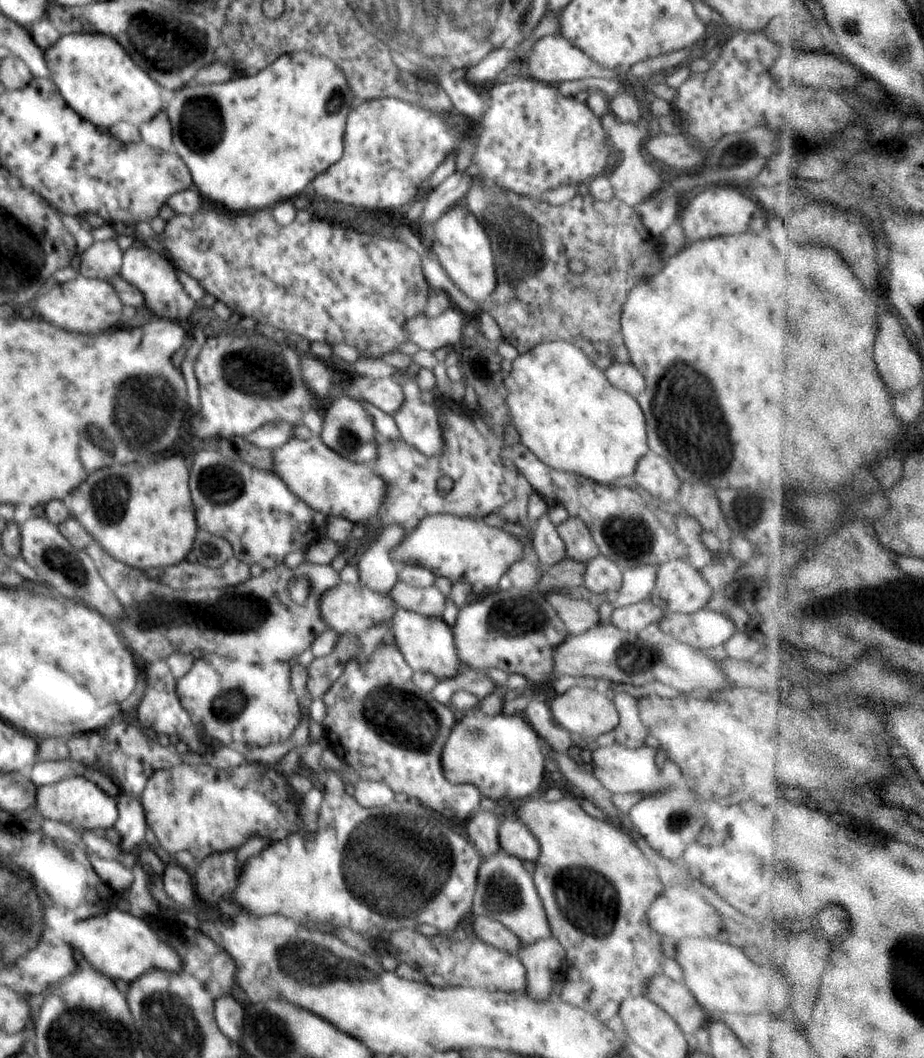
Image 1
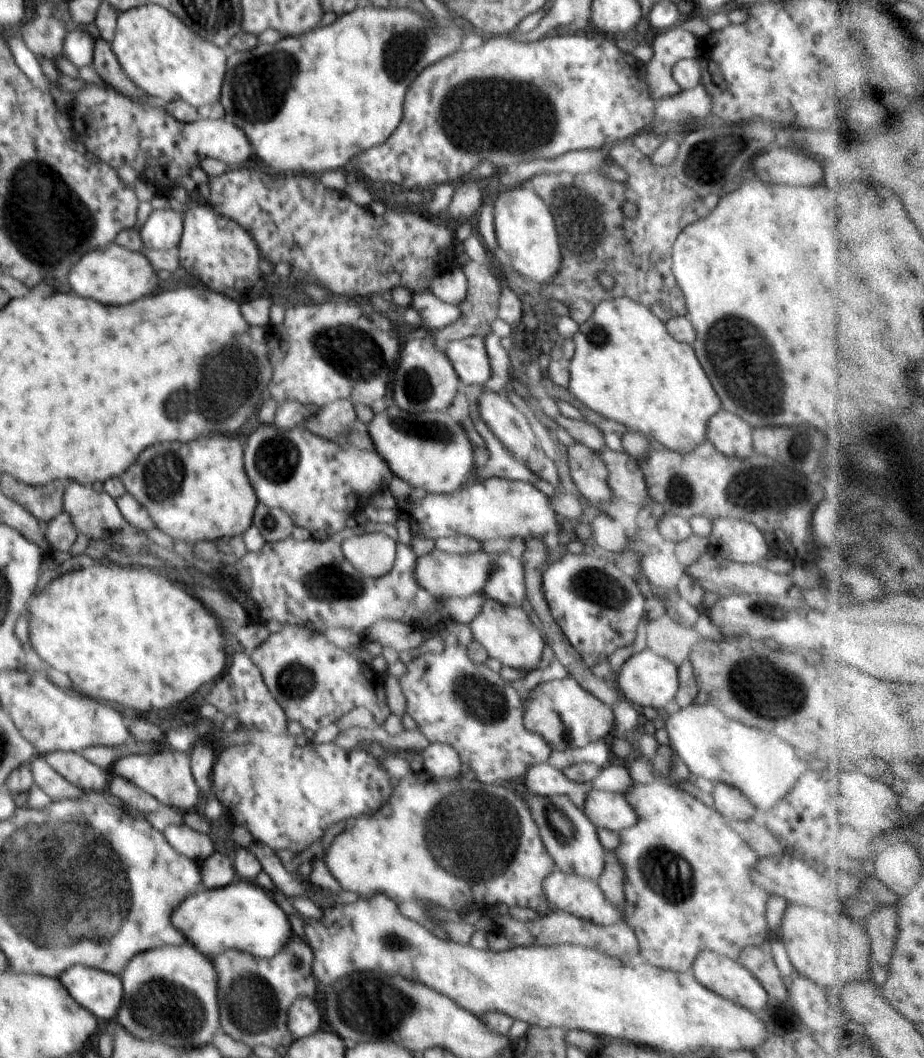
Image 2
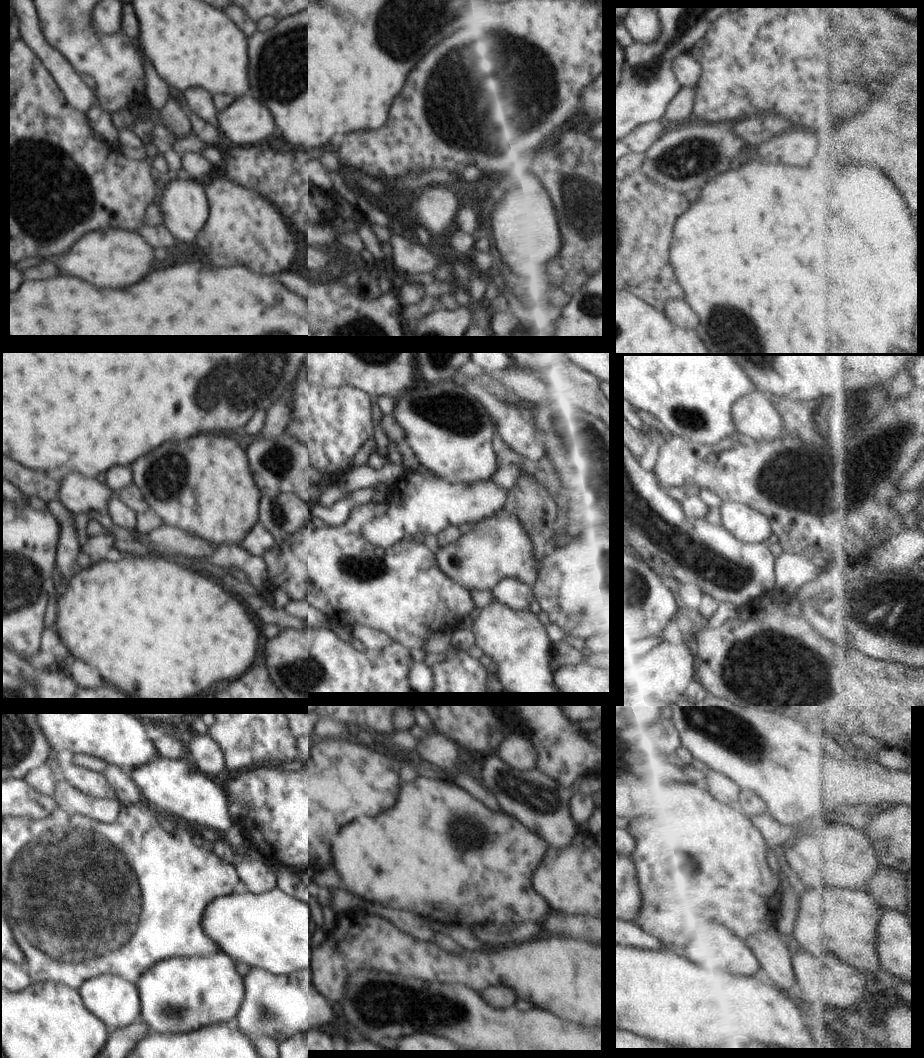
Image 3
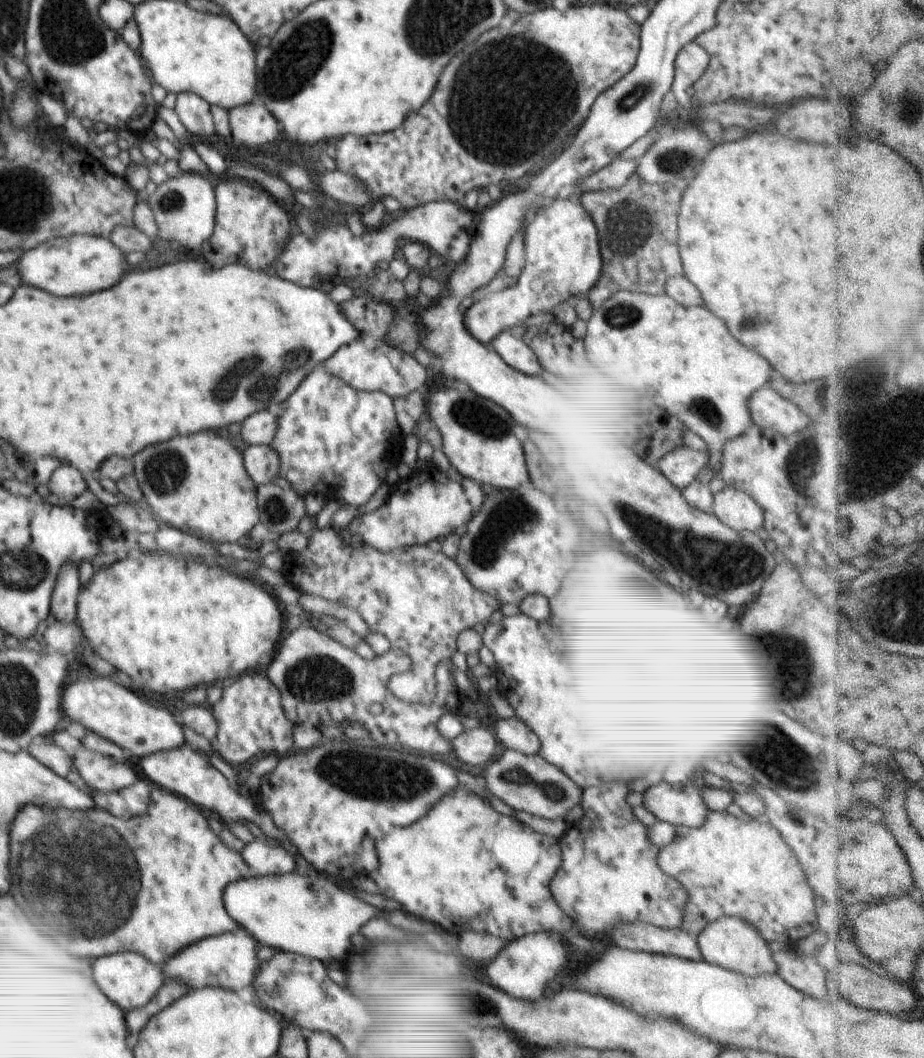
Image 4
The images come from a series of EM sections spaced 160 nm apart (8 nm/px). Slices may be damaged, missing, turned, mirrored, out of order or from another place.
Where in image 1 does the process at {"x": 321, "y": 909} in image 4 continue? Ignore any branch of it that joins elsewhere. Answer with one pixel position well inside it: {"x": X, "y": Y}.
{"x": 120, "y": 945}

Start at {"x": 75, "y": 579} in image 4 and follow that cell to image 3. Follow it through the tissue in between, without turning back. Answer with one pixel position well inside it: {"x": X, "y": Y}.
{"x": 67, "y": 564}

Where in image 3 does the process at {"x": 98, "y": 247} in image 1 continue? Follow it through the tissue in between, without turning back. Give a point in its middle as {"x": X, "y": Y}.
{"x": 184, "y": 211}

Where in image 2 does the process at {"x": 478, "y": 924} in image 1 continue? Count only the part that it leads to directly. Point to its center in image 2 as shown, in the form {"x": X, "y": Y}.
{"x": 581, "y": 897}

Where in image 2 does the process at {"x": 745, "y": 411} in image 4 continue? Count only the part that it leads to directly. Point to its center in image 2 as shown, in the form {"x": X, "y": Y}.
{"x": 626, "y": 368}

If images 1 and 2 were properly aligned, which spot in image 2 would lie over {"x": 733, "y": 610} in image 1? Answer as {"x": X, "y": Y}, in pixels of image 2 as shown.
{"x": 791, "y": 576}

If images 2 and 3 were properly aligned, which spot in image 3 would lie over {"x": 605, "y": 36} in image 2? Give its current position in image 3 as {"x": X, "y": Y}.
{"x": 589, "y": 13}

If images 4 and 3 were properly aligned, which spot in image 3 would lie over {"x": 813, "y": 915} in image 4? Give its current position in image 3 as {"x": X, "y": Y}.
{"x": 798, "y": 898}

